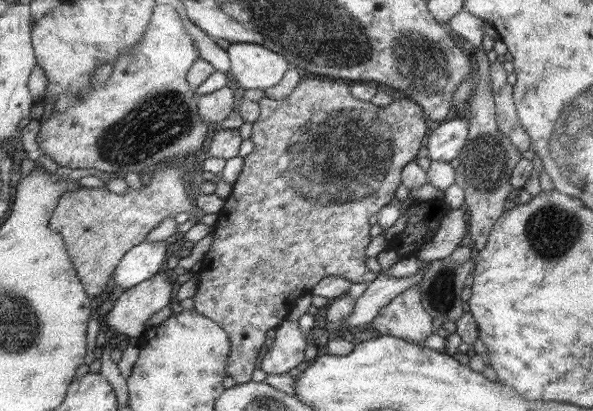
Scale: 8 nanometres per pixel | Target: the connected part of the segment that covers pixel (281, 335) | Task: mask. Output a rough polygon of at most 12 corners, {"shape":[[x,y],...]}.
{"shape":[[283,320],[260,368],[287,374],[305,361],[298,321]]}

